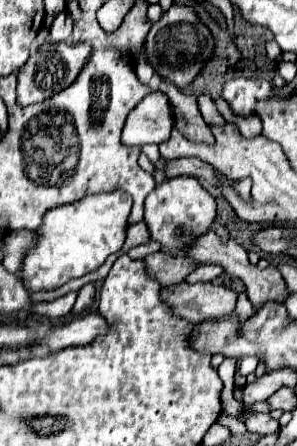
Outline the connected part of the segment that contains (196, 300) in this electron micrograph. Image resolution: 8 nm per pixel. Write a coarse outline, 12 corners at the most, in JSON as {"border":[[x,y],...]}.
{"border":[[217,284],[161,290],[193,324],[227,318],[237,292]]}

